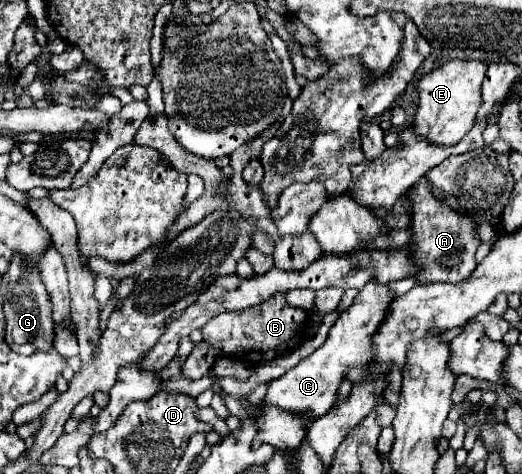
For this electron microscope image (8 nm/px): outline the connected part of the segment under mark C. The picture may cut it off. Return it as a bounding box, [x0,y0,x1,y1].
[259,281,393,419]

